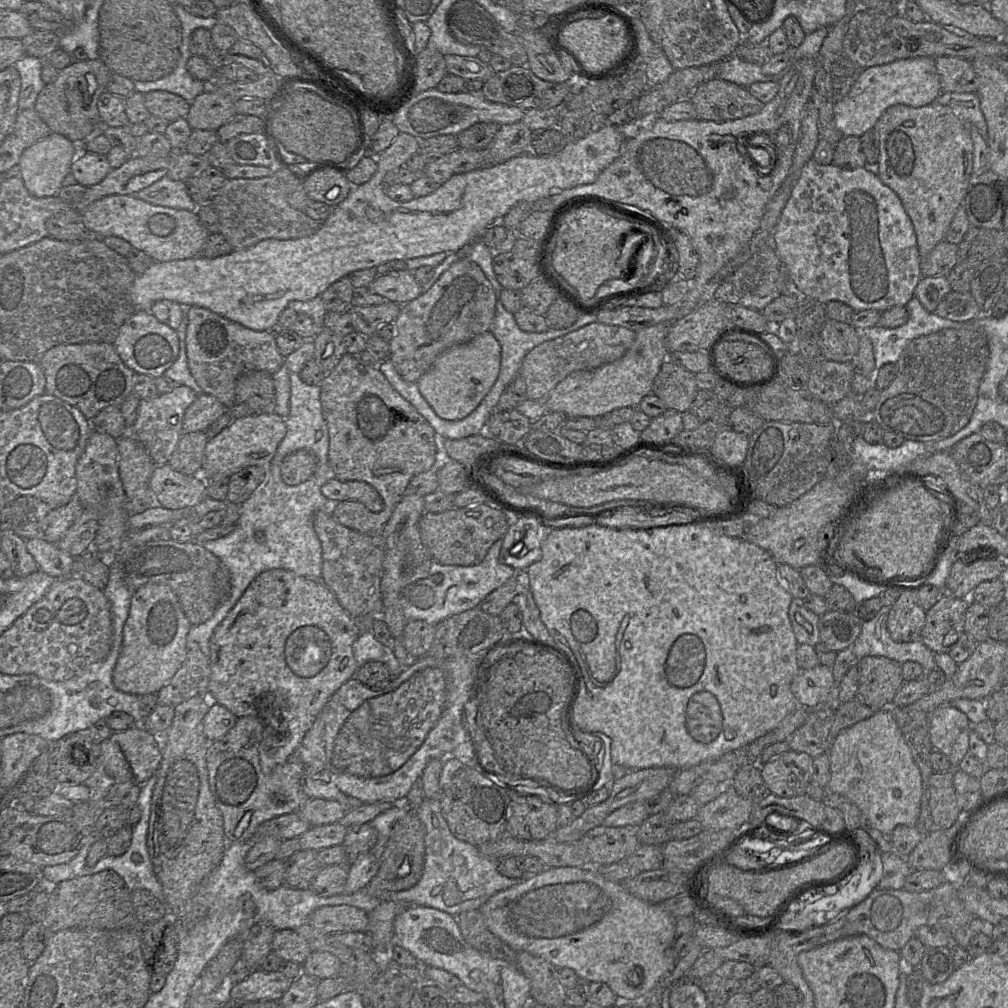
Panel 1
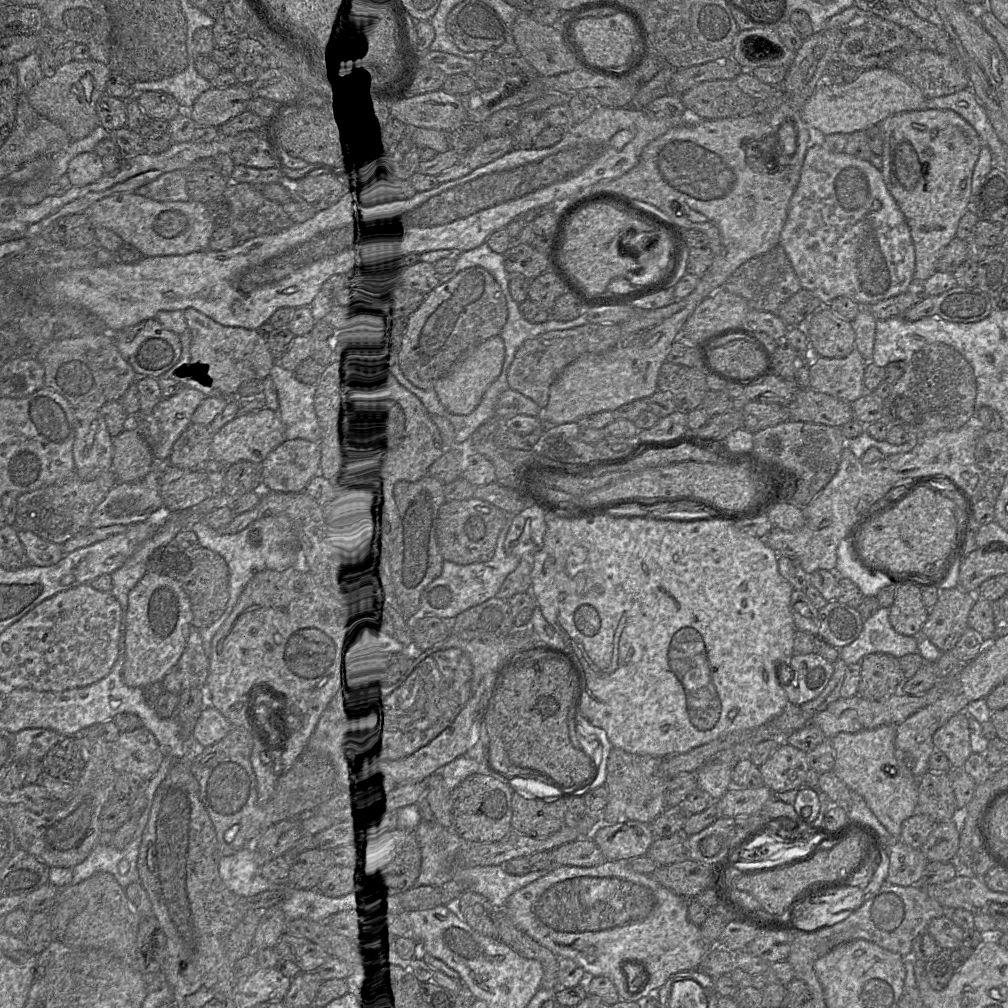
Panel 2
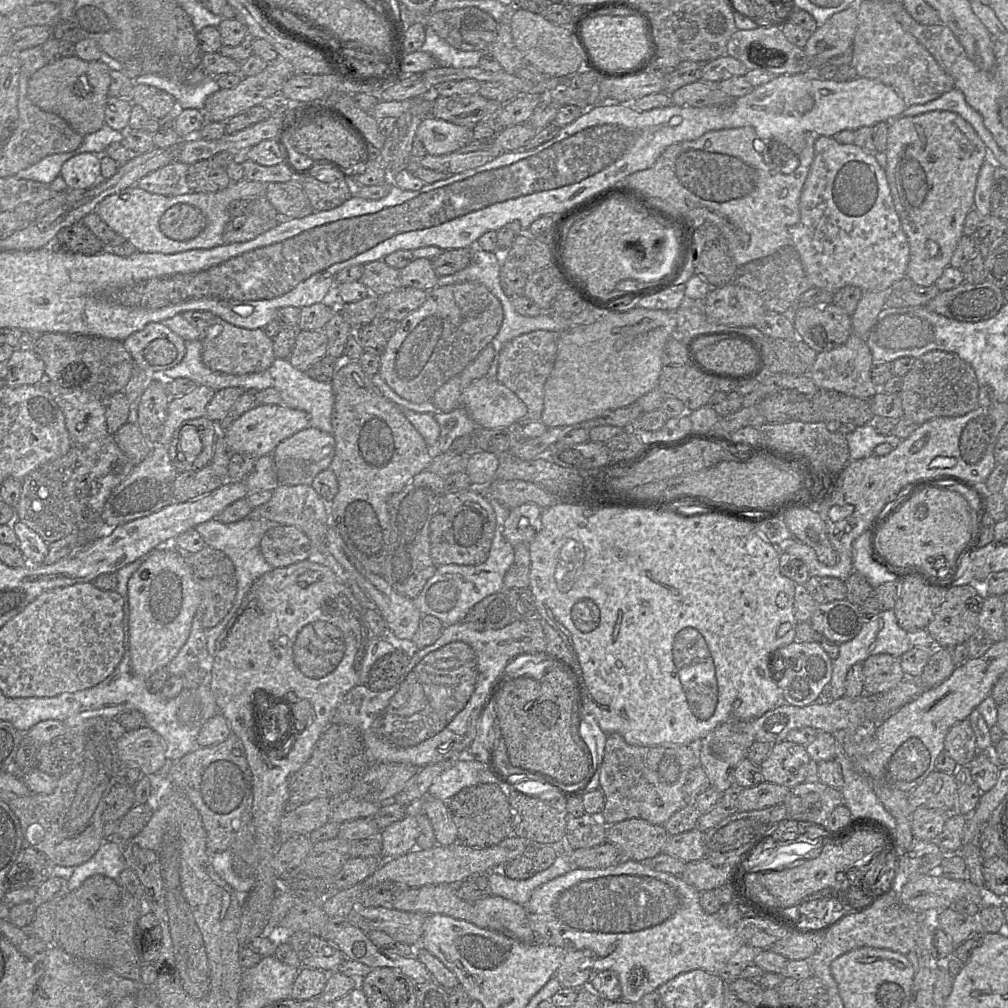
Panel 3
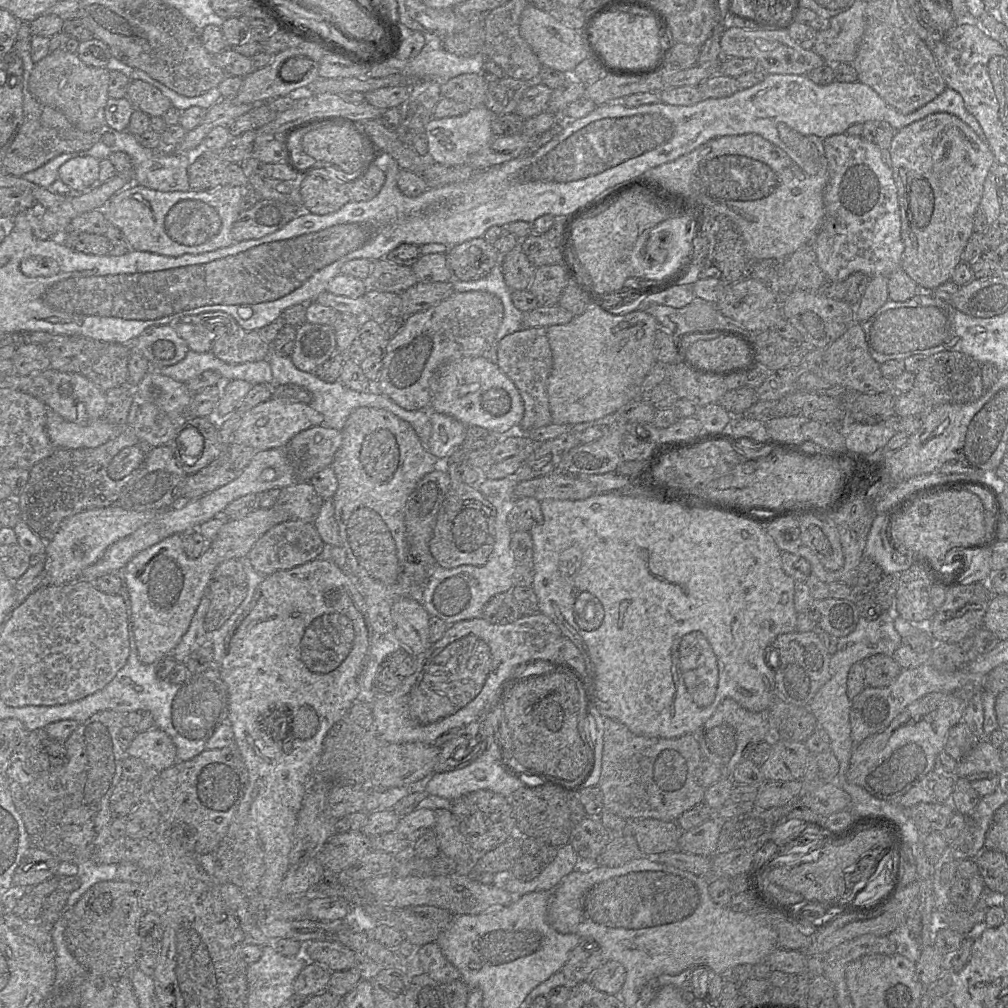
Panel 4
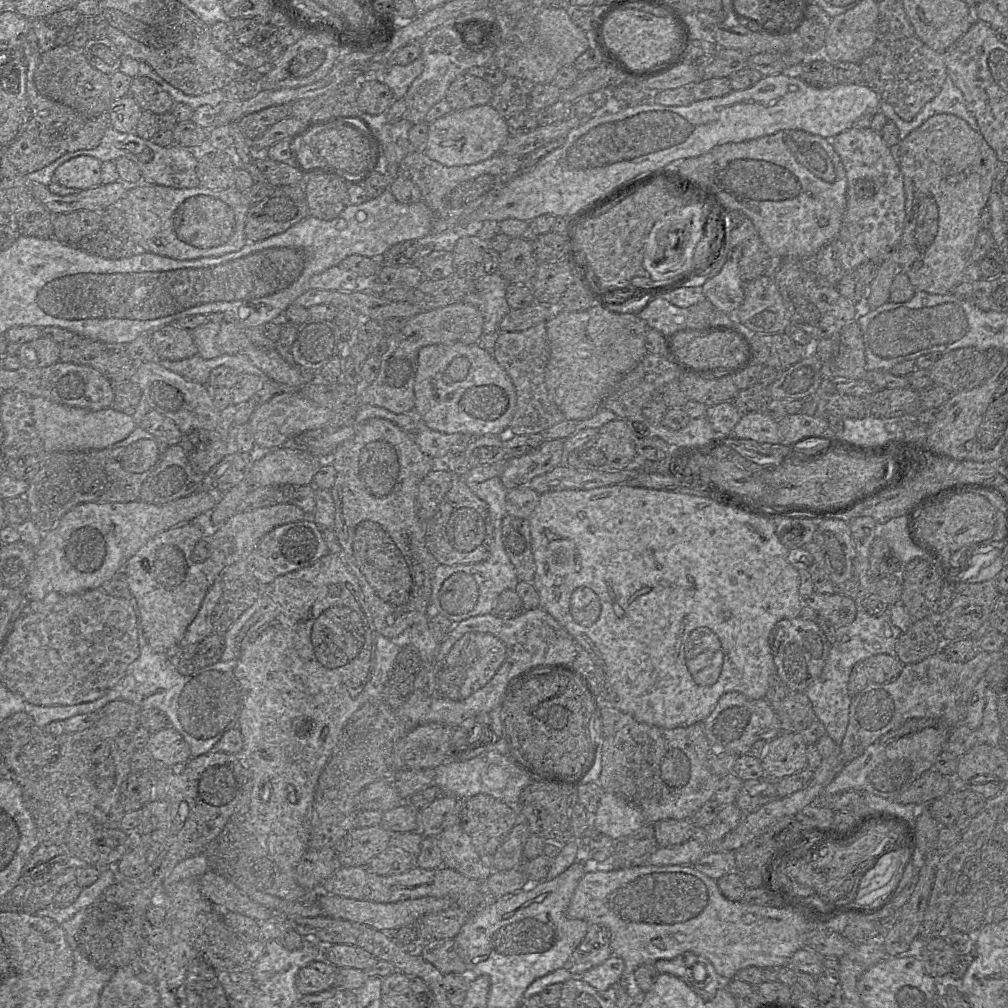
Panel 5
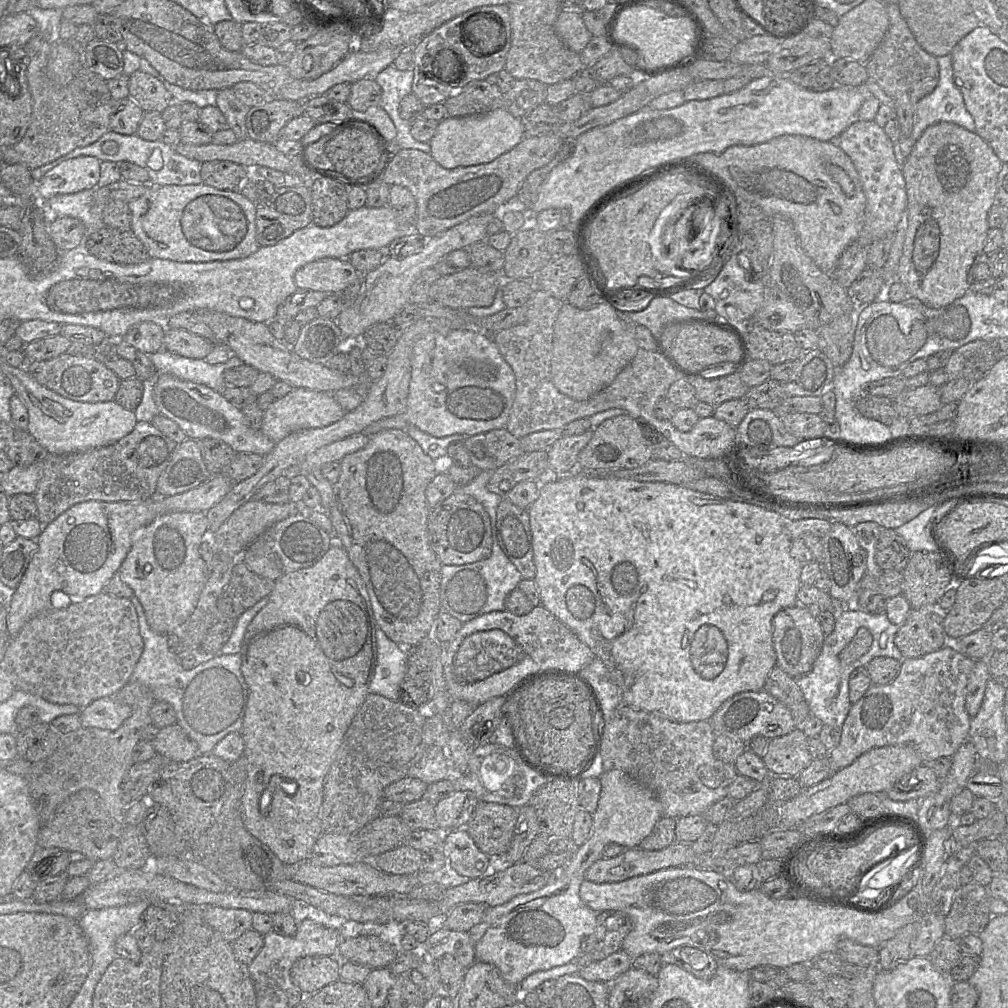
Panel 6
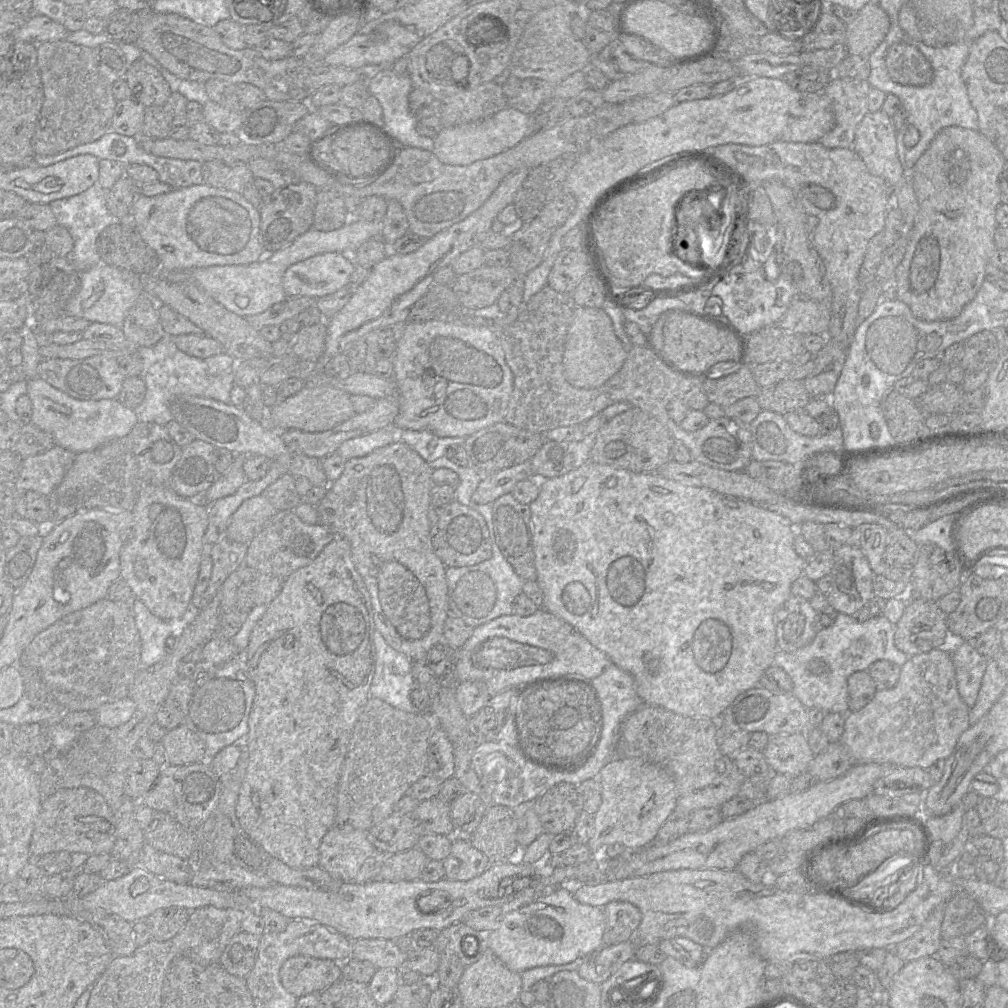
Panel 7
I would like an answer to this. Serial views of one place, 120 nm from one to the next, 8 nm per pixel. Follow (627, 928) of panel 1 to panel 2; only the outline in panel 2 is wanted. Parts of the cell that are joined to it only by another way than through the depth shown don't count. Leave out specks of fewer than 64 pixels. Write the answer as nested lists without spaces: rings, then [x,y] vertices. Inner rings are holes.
[[[605,860],[593,867],[553,865],[553,869],[546,875],[514,892],[502,910],[509,915],[513,924],[519,930],[526,933],[540,945],[548,948],[557,958],[572,959],[584,969],[587,977],[604,976],[609,978],[616,987],[618,995],[620,999],[622,999],[621,1001],[643,1003],[651,995],[655,995],[656,991],[664,985],[672,975],[682,971],[697,969],[703,956],[710,948],[714,947],[707,945],[701,935],[700,926],[693,924],[688,919],[688,906],[688,898],[682,897],[663,887],[649,874],[635,872],[628,867],[628,861]]]

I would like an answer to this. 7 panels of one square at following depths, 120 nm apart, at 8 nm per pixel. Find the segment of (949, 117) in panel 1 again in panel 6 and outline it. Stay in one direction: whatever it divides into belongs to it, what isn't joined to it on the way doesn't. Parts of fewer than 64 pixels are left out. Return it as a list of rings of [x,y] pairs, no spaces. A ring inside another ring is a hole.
[[[939,122],[929,126],[917,140],[902,166],[907,195],[907,231],[896,272],[896,280],[905,285],[909,297],[917,298],[928,307],[941,308],[964,296],[969,291],[972,282],[971,269],[978,259],[984,258],[982,257],[982,250],[989,231],[988,212],[996,203],[997,179],[1002,163],[993,149],[979,135],[952,122]]]

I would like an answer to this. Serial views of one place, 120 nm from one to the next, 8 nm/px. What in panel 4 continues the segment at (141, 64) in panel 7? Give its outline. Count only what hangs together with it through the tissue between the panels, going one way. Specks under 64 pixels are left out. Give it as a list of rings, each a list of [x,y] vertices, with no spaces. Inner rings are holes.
[[[139,79],[130,81],[126,97],[135,109],[149,117],[162,117],[172,107],[170,99],[158,88]]]

